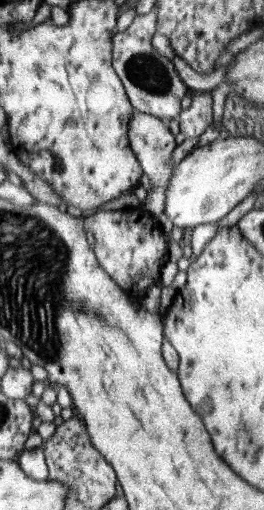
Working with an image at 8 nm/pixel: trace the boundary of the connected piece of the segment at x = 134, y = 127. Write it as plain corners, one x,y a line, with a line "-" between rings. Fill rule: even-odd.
133,110
131,118
129,118
129,145
131,145
144,173
153,183
153,189
147,195
143,207
149,214
158,217
162,213
163,206
165,206
165,198
167,198
165,197
165,190
167,190
169,178
177,166
171,161
172,151
178,145
175,142
175,135
171,133
165,120
139,110

